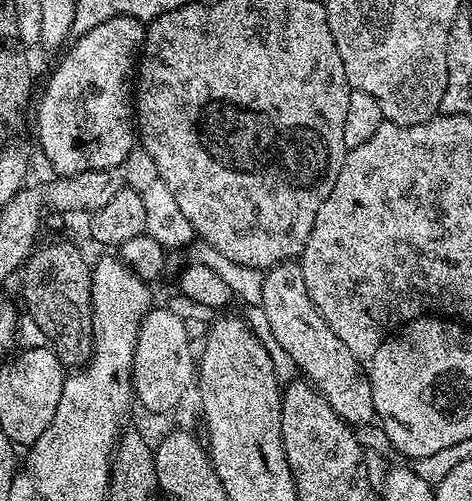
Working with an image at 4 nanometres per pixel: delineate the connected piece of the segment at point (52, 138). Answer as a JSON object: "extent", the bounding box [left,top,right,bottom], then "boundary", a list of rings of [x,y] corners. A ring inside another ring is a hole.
{"extent":[37,16,144,176],"boundary":[[[114,16],[105,22],[101,22],[99,26],[93,26],[84,36],[80,36],[74,41],[75,45],[72,43],[62,53],[62,55],[64,54],[63,61],[52,70],[51,77],[47,80],[47,89],[44,90],[43,97],[40,100],[38,97],[37,100],[37,108],[39,104],[39,144],[43,147],[43,152],[47,155],[52,170],[55,171],[52,173],[59,176],[72,176],[78,172],[88,172],[98,168],[119,168],[130,152],[137,147],[137,125],[133,111],[133,77],[137,72],[137,53],[142,49],[144,35],[144,21],[132,16]]]}

